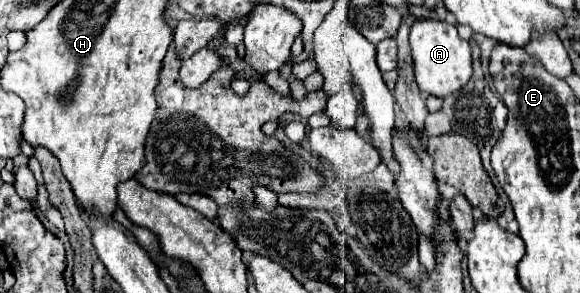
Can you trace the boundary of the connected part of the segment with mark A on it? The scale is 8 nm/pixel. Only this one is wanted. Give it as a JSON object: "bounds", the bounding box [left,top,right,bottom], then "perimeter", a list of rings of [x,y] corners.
{"bounds":[410,20,472,98],"perimeter":[[[416,20],[410,30],[410,46],[414,58],[416,84],[422,92],[438,98],[452,96],[472,78],[472,48],[468,40],[462,40],[454,24],[440,20]]]}

